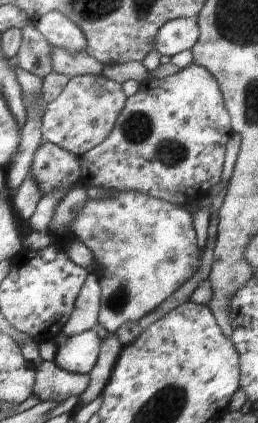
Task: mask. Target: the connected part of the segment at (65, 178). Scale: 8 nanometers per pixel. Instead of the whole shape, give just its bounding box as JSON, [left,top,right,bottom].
[31,142,80,196]

